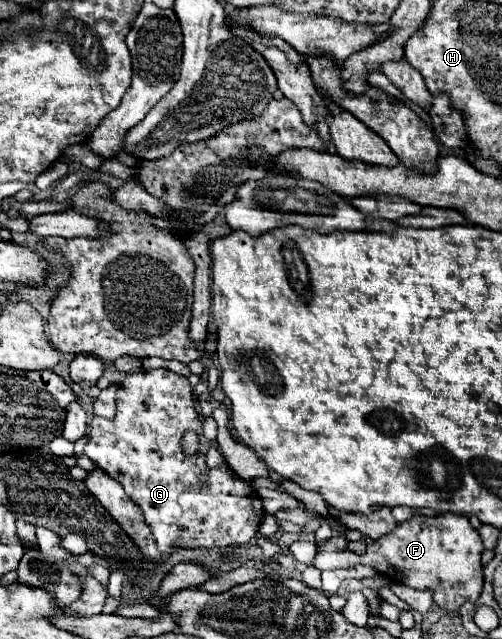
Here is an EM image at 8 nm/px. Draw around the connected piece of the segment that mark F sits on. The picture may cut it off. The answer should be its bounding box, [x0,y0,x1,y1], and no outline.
[312,514,484,610]

